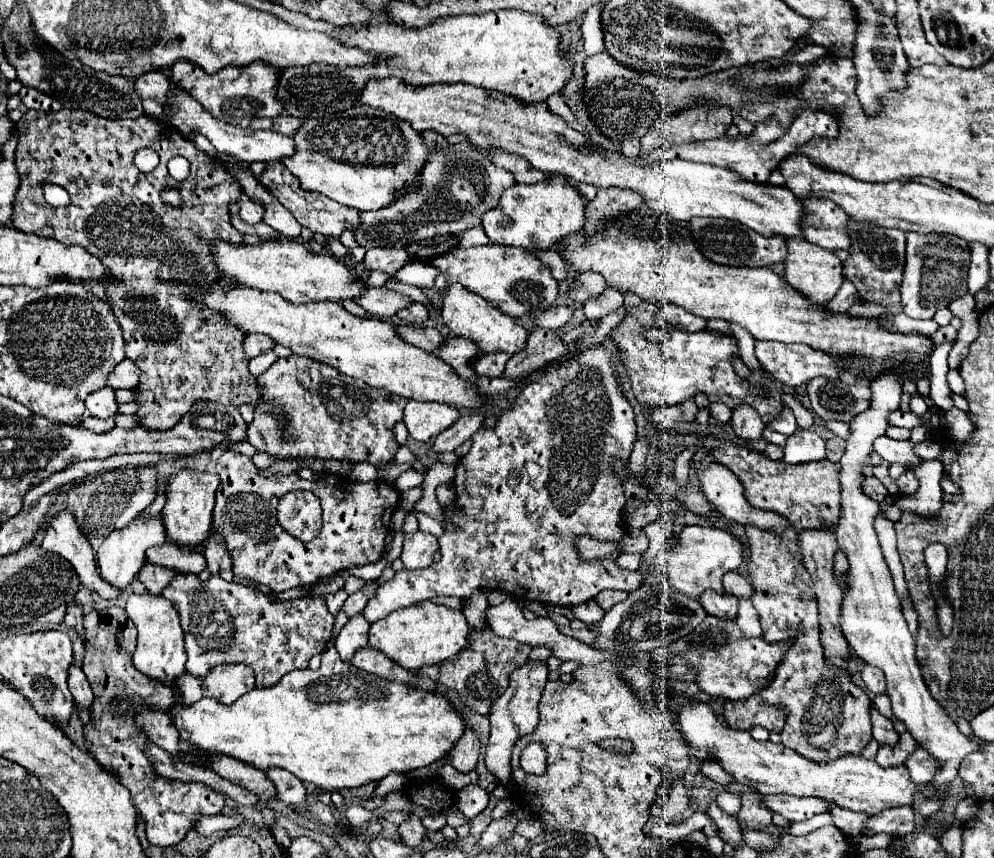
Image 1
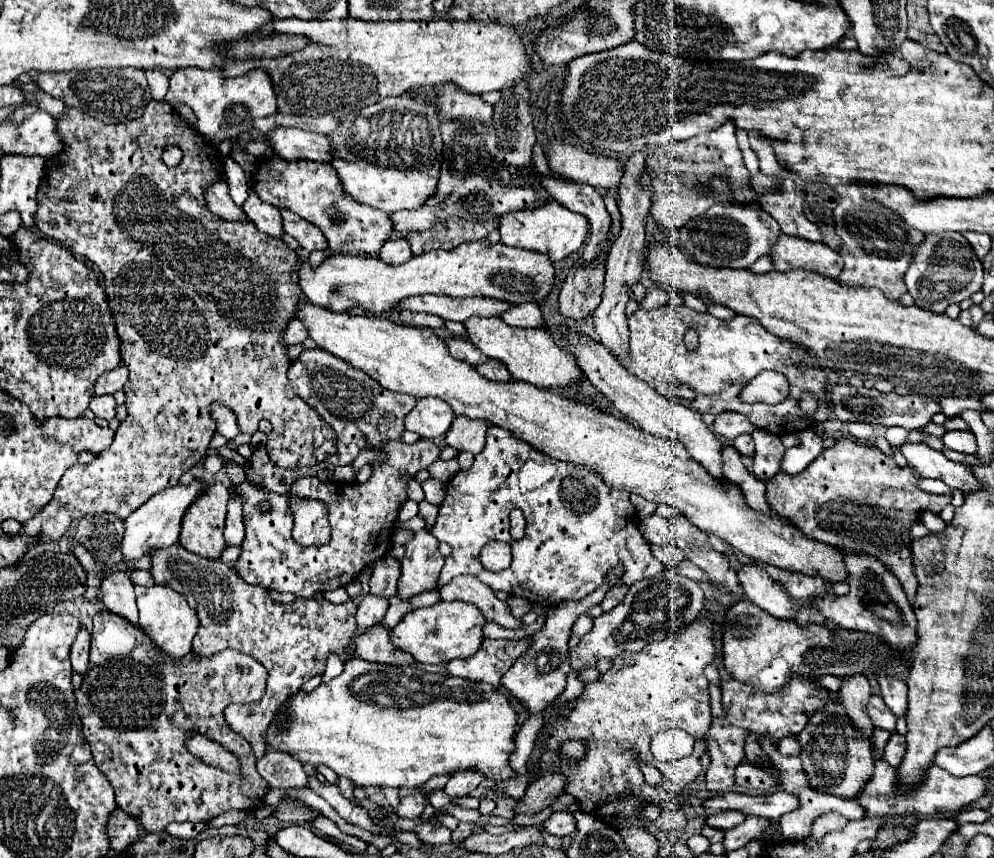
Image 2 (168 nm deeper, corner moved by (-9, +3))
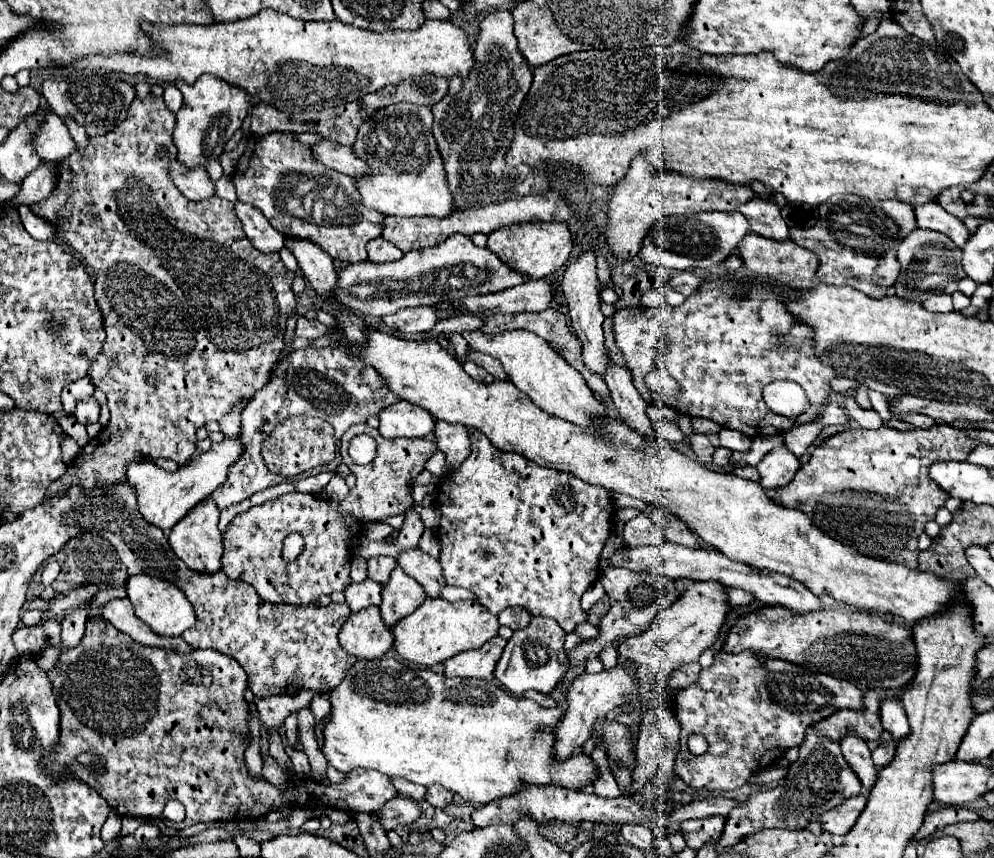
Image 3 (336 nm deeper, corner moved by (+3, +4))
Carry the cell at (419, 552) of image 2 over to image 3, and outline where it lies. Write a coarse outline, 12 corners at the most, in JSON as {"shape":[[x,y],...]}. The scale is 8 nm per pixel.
{"shape":[[392,571],[382,589],[380,615],[390,629],[410,615],[426,593]]}

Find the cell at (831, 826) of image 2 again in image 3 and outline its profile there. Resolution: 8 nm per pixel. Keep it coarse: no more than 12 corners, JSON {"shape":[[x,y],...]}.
{"shape":[[866,799],[842,801],[820,817],[824,831],[846,835],[854,827]]}

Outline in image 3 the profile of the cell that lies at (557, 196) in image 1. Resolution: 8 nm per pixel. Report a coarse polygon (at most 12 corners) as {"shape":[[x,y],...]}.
{"shape":[[512,225],[488,249],[530,281],[558,271],[572,251],[568,227]]}

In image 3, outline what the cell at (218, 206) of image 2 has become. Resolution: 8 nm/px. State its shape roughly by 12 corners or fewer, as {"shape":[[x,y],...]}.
{"shape":[[172,161],[170,177],[190,201],[212,197],[206,169],[188,171]]}

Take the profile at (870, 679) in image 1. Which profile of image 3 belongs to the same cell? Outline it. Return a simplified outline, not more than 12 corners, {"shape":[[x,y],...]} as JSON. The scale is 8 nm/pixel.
{"shape":[[886,699],[882,725],[896,741],[908,737],[910,725],[902,703]]}

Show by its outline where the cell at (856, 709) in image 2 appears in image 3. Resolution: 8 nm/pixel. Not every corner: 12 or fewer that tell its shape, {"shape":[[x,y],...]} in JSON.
{"shape":[[854,733],[840,743],[850,769],[870,791],[876,783],[876,767],[870,749]]}

